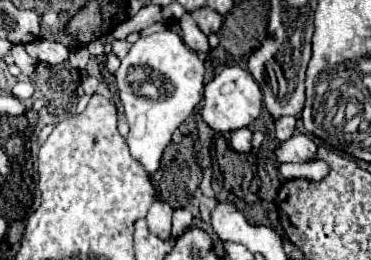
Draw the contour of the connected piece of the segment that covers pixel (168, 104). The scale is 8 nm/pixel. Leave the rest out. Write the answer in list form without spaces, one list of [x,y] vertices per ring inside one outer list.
[[[162,30],[150,36],[142,36],[130,48],[114,76],[130,126],[126,138],[130,154],[142,164],[142,168],[146,168],[148,174],[154,174],[160,168],[162,150],[170,144],[172,132],[192,114],[196,104],[202,100],[204,64],[174,30]]]

